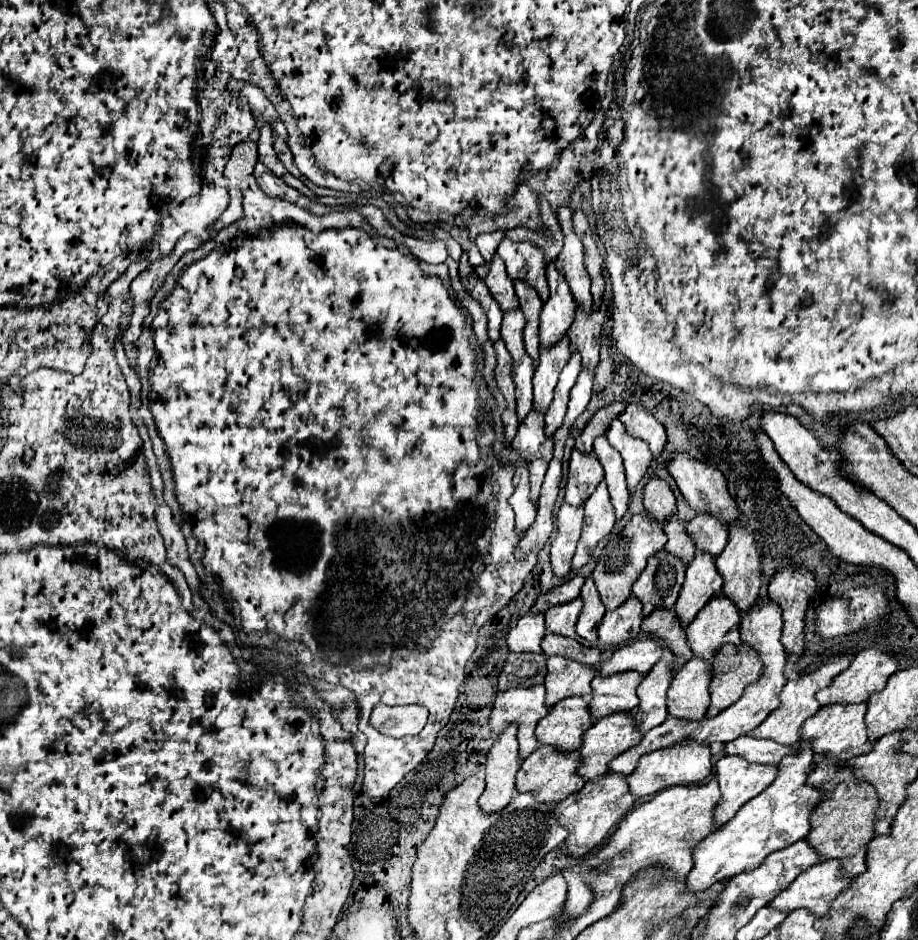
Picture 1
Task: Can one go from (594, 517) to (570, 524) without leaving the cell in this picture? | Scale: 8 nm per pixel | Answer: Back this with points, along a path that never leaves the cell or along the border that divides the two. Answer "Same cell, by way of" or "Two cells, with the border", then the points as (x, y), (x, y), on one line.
Two cells, with the border (572, 569), (572, 559), (575, 555), (575, 550), (577, 544), (579, 543), (582, 534), (582, 527), (584, 524), (583, 505)

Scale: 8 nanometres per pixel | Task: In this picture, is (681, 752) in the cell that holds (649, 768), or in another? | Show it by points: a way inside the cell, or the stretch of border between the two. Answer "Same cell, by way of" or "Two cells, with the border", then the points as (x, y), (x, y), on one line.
Same cell, by way of (677, 772)

